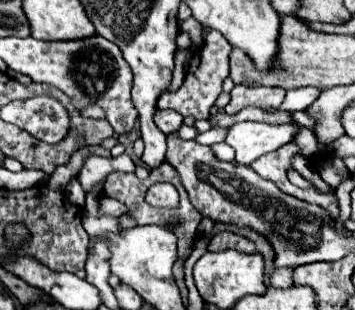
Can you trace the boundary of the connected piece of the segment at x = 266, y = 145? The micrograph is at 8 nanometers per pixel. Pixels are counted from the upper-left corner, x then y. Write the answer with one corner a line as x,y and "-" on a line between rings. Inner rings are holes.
240,122
226,130
226,144
236,150
236,160
240,164
252,164
256,158
288,144
294,134
294,124
272,126
262,122

